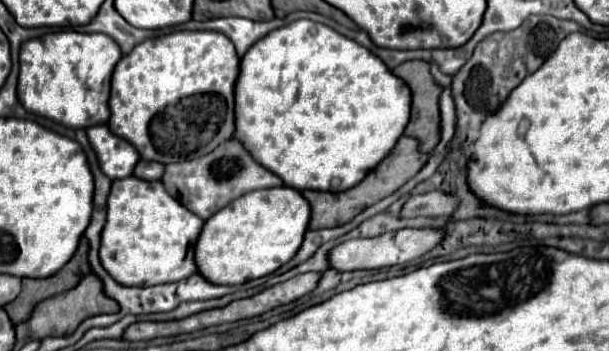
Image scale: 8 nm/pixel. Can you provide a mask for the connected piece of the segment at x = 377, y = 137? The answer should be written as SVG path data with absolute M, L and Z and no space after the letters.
M296 20L284 28L270 32L262 40L258 40L242 58L240 76L236 82L236 132L234 136L246 146L246 150L254 156L258 164L278 174L284 180L284 184L294 190L300 190L300 192L302 190L330 190L330 192L350 190L350 186L356 186L358 182L362 182L362 178L366 178L366 174L374 170L374 166L378 166L378 162L382 162L386 154L390 154L390 150L394 148L394 142L398 142L398 138L402 136L402 130L406 128L408 120L410 120L410 88L406 86L406 82L394 76L386 68L386 64L378 56L374 56L370 50L366 50L358 42L338 34L336 30L324 24L318 24L312 20Z

